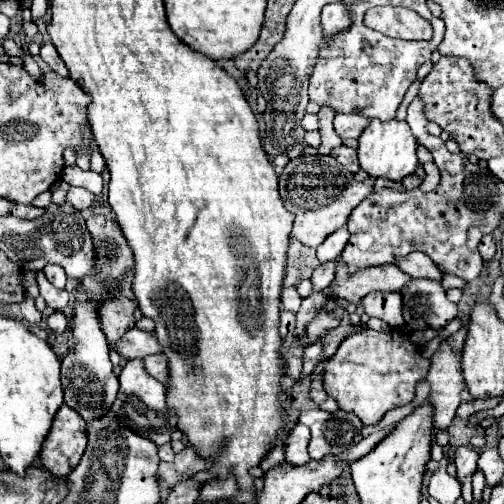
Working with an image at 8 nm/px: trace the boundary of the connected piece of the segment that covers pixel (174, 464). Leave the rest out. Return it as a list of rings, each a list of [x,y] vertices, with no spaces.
[[[186,446],[182,452],[176,454],[176,458],[172,462],[160,462],[158,468],[158,482],[160,486],[166,486],[168,490],[172,490],[178,482],[188,480],[190,476],[194,476],[200,470],[206,470],[208,464],[204,464],[204,460],[196,460],[196,454],[192,452],[190,446]]]

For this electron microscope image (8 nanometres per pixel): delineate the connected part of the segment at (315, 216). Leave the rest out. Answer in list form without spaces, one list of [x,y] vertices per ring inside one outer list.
[[[298,156],[290,160],[280,174],[280,196],[284,206],[296,216],[292,236],[306,246],[318,248],[328,234],[348,224],[350,212],[372,194],[376,178],[368,176],[364,182],[358,182],[354,174],[346,172],[342,164],[332,160],[332,156]]]

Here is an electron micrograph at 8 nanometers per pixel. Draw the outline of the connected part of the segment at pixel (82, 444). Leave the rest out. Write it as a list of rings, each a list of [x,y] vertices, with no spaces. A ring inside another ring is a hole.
[[[62,404],[40,450],[40,464],[58,478],[66,478],[86,450],[86,424],[76,410]]]

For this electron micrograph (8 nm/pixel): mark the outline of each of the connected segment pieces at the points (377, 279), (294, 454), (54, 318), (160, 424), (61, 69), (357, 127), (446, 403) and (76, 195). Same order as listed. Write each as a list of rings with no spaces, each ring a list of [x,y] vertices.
[[[338,262],[336,278],[331,284],[331,289],[336,298],[345,299],[355,305],[374,290],[396,292],[410,280],[396,264],[382,264],[382,266],[368,266],[354,274],[348,273],[344,262]]]
[[[296,424],[286,440],[286,462],[292,466],[308,464],[310,462],[308,442],[310,442],[310,430],[304,424]]]
[[[54,312],[54,314],[48,318],[48,328],[50,328],[56,336],[62,336],[62,334],[66,332],[66,324],[68,324],[68,320],[66,320],[66,316],[64,316],[62,312]]]
[[[138,358],[126,362],[118,380],[120,380],[120,390],[116,402],[112,404],[112,412],[116,414],[116,418],[122,420],[132,432],[152,440],[158,446],[168,444],[170,434],[176,428],[176,414],[172,414],[170,408],[166,406],[166,386],[148,376],[142,368],[142,360]]]
[[[48,42],[48,44],[42,44],[42,48],[40,48],[40,56],[42,56],[42,60],[44,60],[56,74],[68,78],[68,68],[62,64],[62,58],[58,56],[56,48],[54,48],[50,42]]]
[[[336,114],[334,118],[334,130],[342,140],[358,138],[366,126],[368,118],[364,118],[362,114]]]
[[[442,344],[440,350],[432,356],[432,366],[426,380],[430,384],[428,402],[434,408],[432,436],[436,436],[440,430],[446,430],[450,426],[456,408],[460,406],[460,390],[462,390],[460,354],[454,354],[450,346]]]
[[[70,188],[66,200],[68,200],[76,210],[86,210],[86,208],[94,202],[94,196],[92,196],[88,190],[82,190],[82,188]]]

